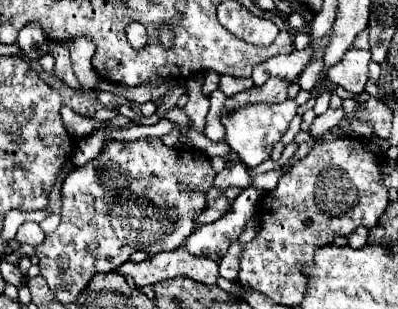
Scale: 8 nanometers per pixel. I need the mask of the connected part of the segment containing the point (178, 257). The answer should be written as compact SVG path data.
M182 246L172 252L160 252L152 258L132 264L124 262L120 268L114 268L116 274L132 278L138 286L156 284L160 280L170 280L176 276L188 276L200 284L218 284L218 264L208 258L190 256Z

